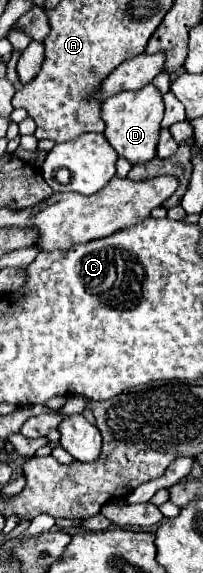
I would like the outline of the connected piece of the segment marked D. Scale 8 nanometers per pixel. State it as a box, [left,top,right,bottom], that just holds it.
[101,84,163,164]

